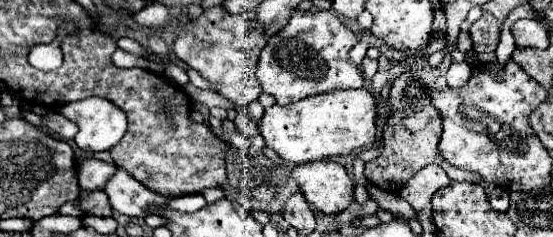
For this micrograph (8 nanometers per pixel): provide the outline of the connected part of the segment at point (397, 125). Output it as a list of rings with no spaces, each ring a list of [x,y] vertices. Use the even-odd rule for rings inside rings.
[[[402,74],[392,82],[390,88],[390,98],[388,98],[388,106],[390,106],[390,116],[386,118],[384,130],[382,130],[382,138],[384,138],[384,150],[378,156],[378,160],[372,160],[366,164],[366,178],[386,190],[386,192],[398,192],[404,188],[404,184],[424,166],[428,164],[438,164],[440,168],[444,168],[444,172],[450,176],[450,180],[458,180],[458,182],[480,182],[478,174],[472,172],[462,172],[458,168],[454,168],[452,164],[448,164],[446,160],[440,158],[436,146],[442,134],[442,118],[438,114],[438,110],[432,106],[432,98],[424,92],[424,88],[420,86],[424,82],[418,82],[414,76],[410,74]],[[414,100],[420,100],[420,106],[412,104]]]

